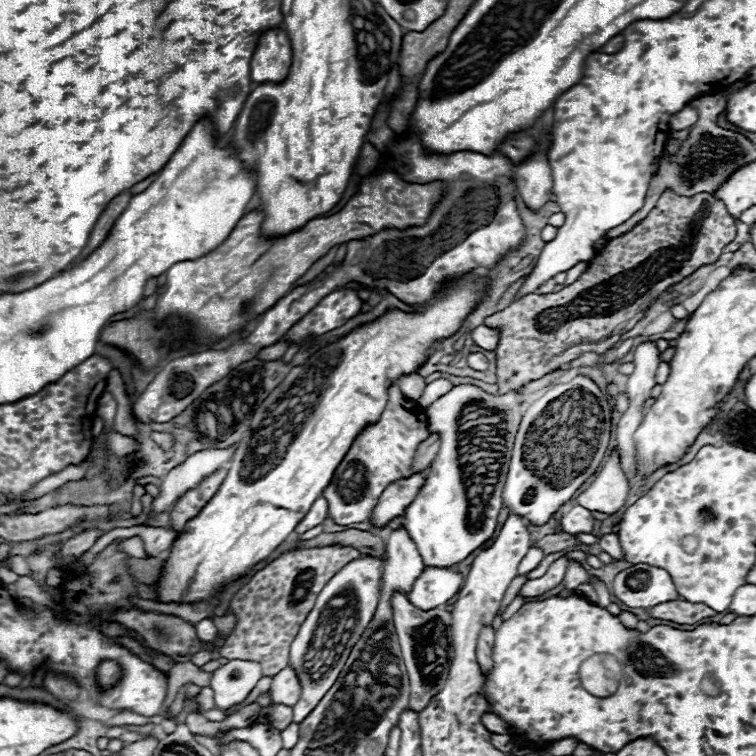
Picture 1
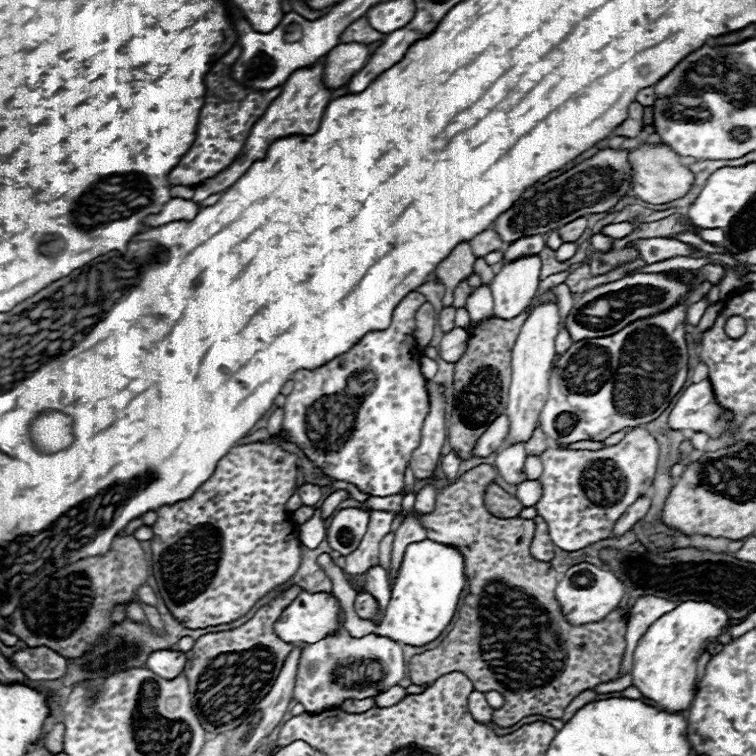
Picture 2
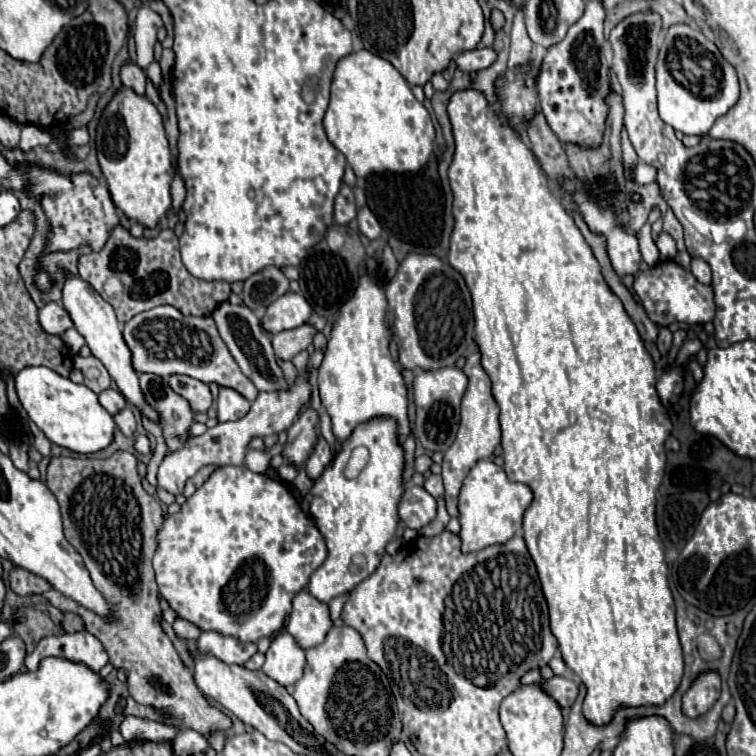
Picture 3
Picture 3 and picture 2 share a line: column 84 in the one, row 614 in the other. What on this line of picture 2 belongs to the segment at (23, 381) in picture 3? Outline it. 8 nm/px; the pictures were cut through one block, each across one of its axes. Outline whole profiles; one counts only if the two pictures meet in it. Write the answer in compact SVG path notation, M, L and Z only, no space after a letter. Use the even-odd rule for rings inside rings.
M428 538L422 542L412 542L404 552L402 566L392 584L386 616L374 632L412 646L422 646L436 640L440 632L450 624L464 584L464 556L458 548Z

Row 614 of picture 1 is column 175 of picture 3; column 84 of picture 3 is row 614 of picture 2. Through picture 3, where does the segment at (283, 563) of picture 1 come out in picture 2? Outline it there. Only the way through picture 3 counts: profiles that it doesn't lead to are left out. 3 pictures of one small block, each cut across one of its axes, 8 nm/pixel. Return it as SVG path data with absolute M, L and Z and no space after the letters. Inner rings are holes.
M286 586L278 590L276 596L264 604L244 626L226 632L204 634L196 640L194 648L188 652L188 670L184 670L184 676L188 678L192 692L192 708L206 732L224 734L238 728L256 708L256 704L270 692L286 656L294 648L294 644L282 642L276 636L274 624L298 594L298 586Z

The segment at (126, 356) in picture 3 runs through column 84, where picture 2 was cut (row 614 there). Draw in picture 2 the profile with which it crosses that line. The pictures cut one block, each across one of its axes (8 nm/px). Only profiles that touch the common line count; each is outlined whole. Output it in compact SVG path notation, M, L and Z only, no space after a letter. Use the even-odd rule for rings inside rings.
M300 592L276 622L276 634L288 642L318 642L340 628L340 602L326 592Z

